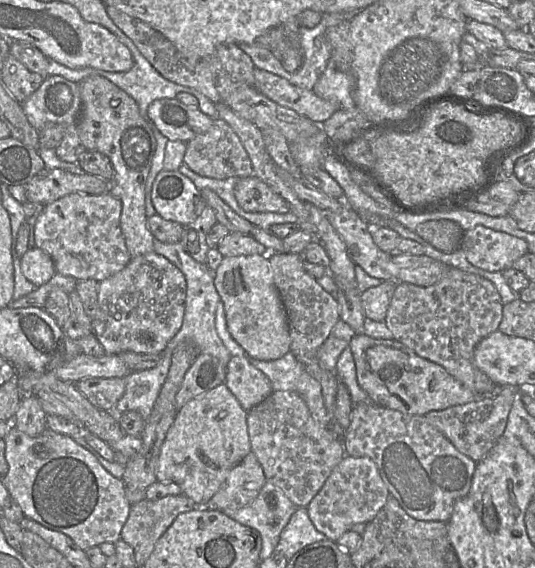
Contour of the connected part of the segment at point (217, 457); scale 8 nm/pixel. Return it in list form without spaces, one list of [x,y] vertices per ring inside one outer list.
[[[225,383],[188,401],[177,411],[161,446],[156,480],[162,483],[176,483],[181,489],[181,494],[195,503],[195,508],[205,506],[225,482],[230,471],[251,451],[247,414]]]

